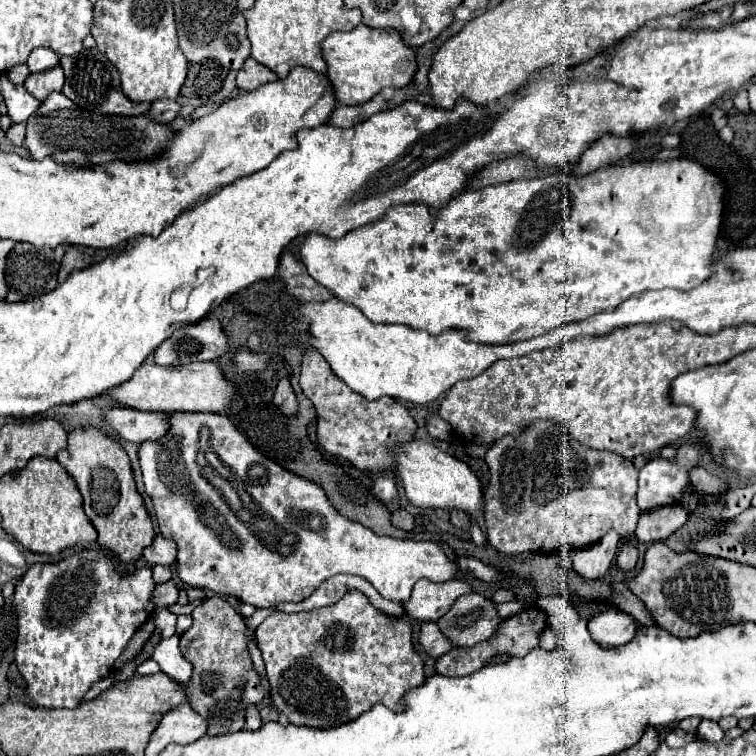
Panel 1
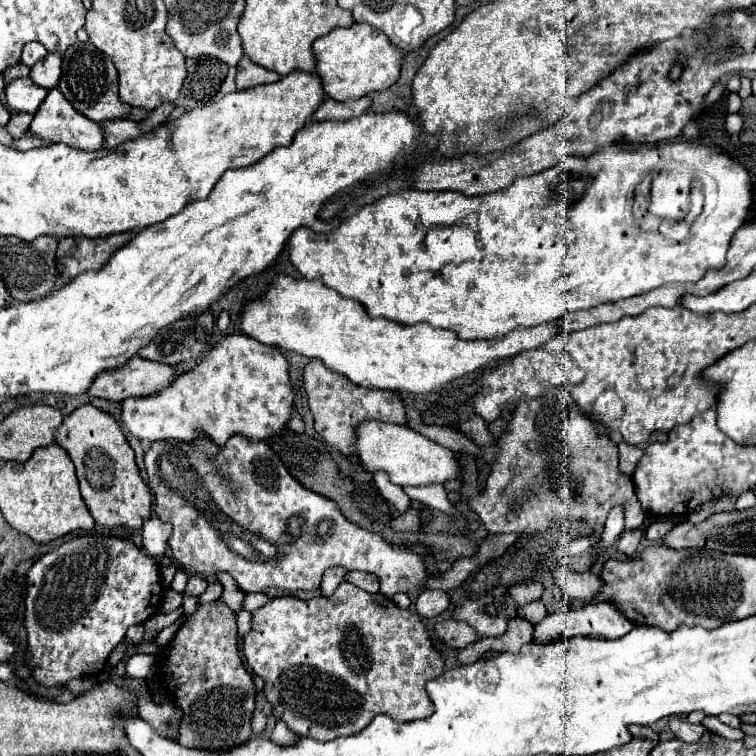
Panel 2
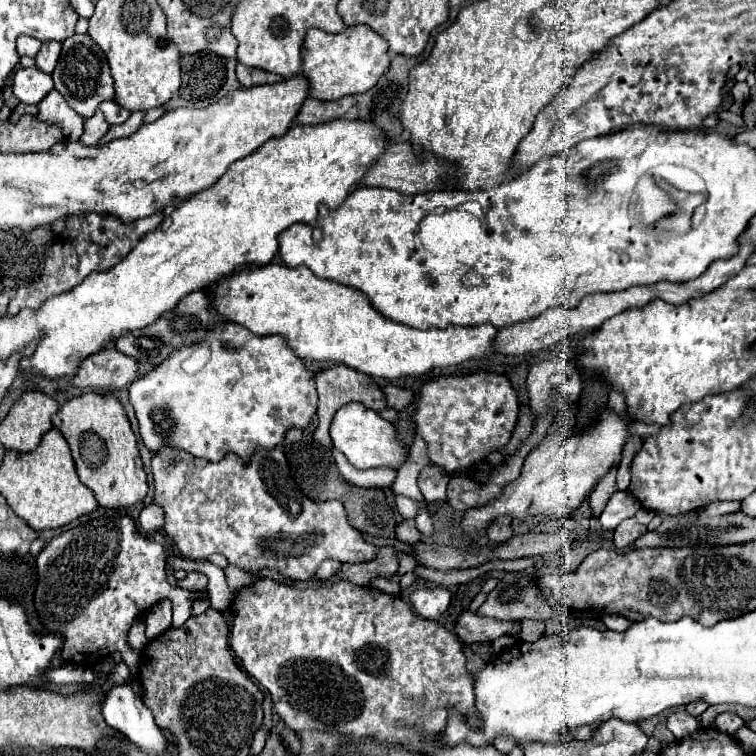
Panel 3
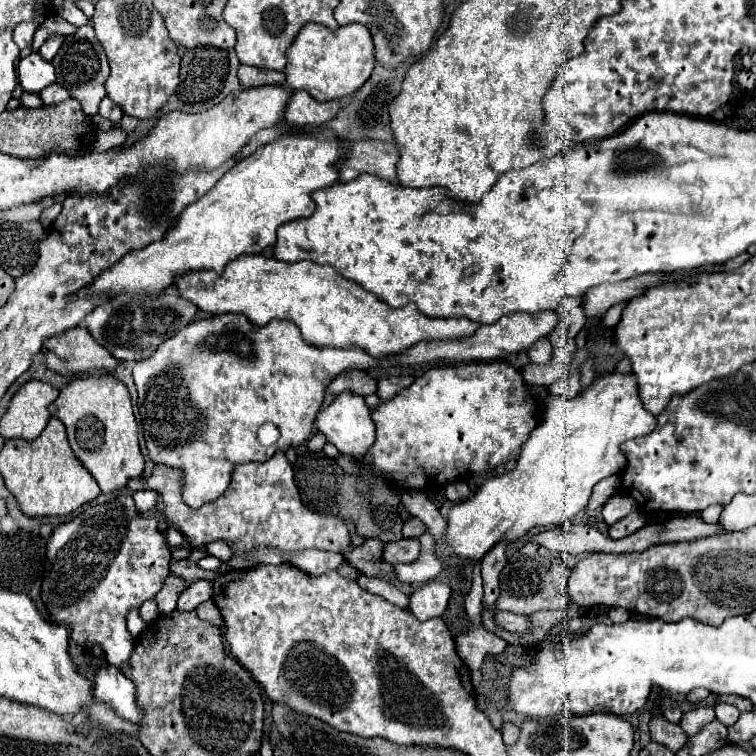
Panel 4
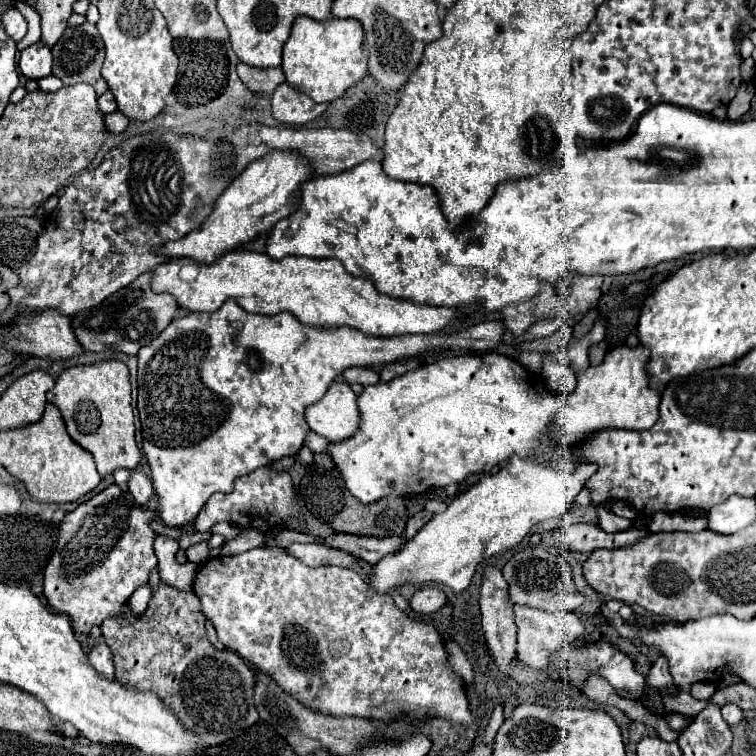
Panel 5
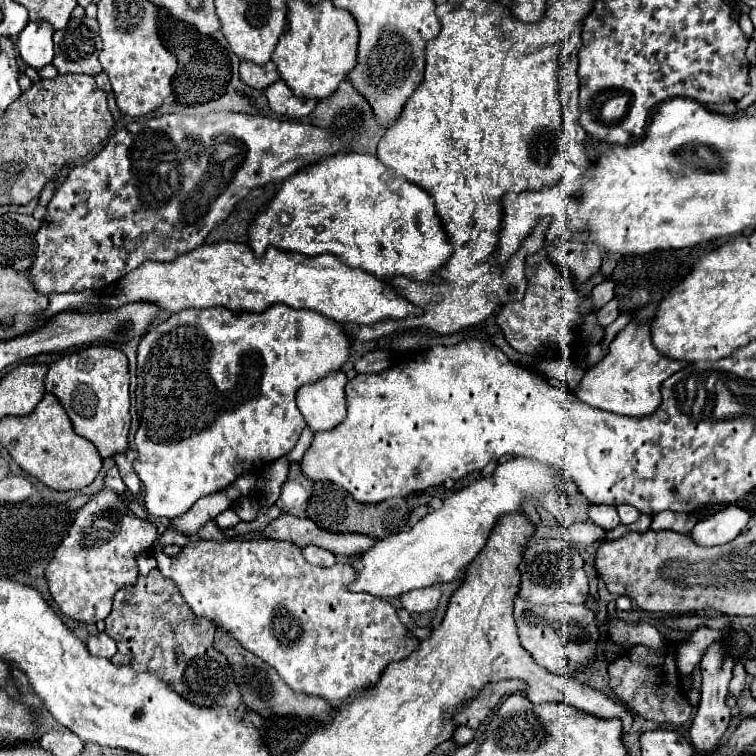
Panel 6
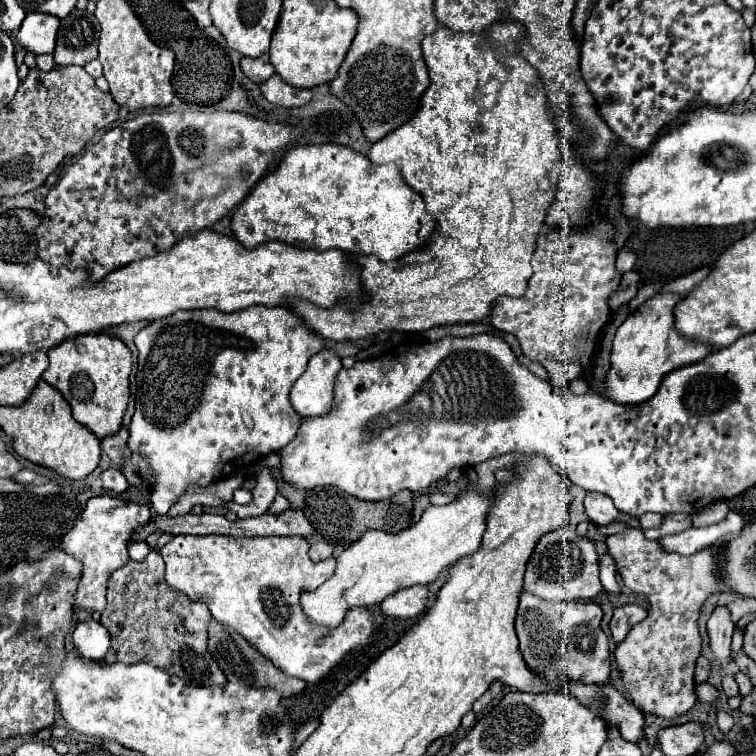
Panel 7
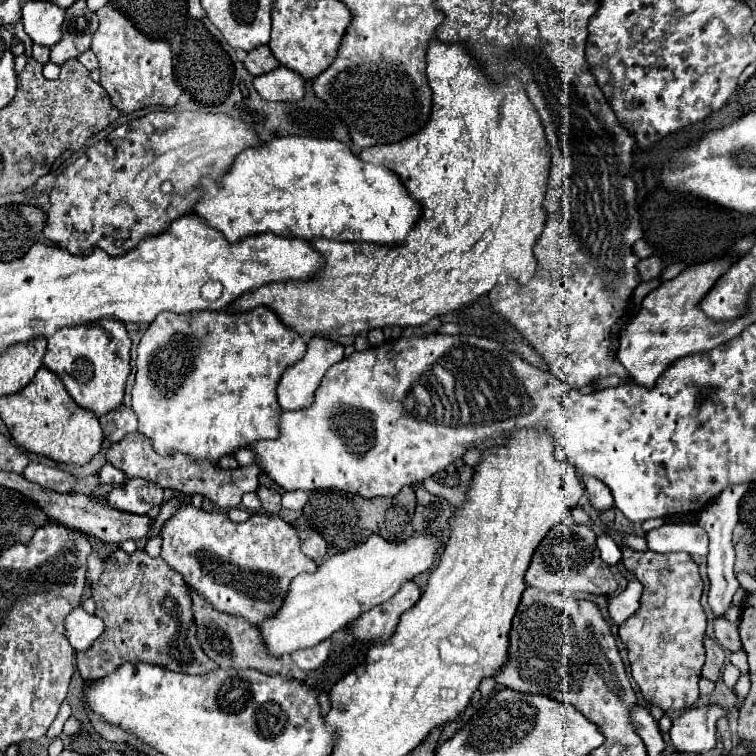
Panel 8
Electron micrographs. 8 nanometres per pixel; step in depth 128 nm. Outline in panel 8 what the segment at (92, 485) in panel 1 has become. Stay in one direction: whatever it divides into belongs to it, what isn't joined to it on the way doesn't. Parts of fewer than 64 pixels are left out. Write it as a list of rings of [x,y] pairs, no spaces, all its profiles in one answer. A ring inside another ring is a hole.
[[[100,320],[98,324],[60,328],[48,338],[48,350],[44,356],[44,368],[58,374],[68,394],[84,410],[90,410],[96,418],[120,408],[128,374],[130,374],[130,338],[122,322]]]

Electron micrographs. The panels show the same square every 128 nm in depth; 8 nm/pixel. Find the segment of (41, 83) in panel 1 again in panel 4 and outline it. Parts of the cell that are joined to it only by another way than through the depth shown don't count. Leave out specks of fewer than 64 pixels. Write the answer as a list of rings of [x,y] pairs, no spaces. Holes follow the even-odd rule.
[[[50,36],[50,38],[42,44],[42,48],[40,48],[40,56],[50,62],[50,60],[56,56],[56,52],[58,52],[60,46],[62,46],[62,36]]]

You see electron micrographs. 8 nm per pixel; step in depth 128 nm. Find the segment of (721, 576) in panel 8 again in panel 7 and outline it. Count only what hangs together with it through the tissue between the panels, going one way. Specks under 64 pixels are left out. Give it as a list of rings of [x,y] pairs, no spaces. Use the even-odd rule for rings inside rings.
[[[714,502],[706,506],[700,514],[694,516],[694,524],[714,524],[720,522],[730,512],[730,506],[726,502]],[[716,608],[710,616],[708,624],[708,638],[710,638],[710,650],[714,654],[714,662],[718,668],[728,668],[730,664],[730,640],[734,634],[734,622],[730,620],[730,614],[726,608]]]

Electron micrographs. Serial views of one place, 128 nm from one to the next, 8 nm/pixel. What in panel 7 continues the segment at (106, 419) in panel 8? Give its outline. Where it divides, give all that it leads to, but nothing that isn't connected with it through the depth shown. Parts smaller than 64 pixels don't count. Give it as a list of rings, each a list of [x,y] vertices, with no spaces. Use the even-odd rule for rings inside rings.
[[[120,428],[120,432],[116,436],[110,436],[110,438],[104,438],[102,440],[102,450],[110,456],[110,460],[122,468],[122,464],[126,462],[126,458],[130,456],[128,452],[128,430],[126,428]]]

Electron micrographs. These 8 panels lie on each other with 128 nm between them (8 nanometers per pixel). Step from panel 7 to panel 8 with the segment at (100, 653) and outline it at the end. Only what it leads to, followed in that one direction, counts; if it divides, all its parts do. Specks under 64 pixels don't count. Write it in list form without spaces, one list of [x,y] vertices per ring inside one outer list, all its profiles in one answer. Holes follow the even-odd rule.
[[[76,608],[66,618],[66,634],[76,652],[86,652],[102,636],[104,622],[82,608]]]

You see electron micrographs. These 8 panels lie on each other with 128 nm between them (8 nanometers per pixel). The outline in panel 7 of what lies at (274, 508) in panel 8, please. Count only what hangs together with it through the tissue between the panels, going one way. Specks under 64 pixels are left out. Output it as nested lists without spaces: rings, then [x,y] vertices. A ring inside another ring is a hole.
[[[254,468],[250,472],[252,478],[256,478],[256,486],[254,486],[254,500],[242,508],[241,505],[231,501],[224,504],[226,508],[237,514],[238,518],[250,518],[250,516],[258,516],[264,514],[268,510],[268,506],[274,502],[276,498],[276,478],[272,476],[270,468]]]

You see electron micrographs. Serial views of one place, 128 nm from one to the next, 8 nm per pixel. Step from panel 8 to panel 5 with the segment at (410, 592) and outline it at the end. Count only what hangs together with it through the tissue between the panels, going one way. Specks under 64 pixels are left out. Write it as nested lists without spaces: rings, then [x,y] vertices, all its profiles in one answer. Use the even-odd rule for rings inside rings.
[[[424,586],[416,590],[416,594],[410,598],[410,606],[418,614],[432,614],[440,610],[446,604],[446,594],[438,586]]]

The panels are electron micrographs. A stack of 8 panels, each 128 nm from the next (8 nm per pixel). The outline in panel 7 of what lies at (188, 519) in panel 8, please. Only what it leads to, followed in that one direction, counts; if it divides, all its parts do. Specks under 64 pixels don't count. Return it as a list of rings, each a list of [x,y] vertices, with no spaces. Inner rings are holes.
[[[174,536],[160,554],[166,562],[166,582],[170,588],[182,592],[190,600],[204,602],[212,616],[242,634],[264,658],[268,658],[278,670],[290,678],[300,678],[308,684],[324,680],[348,654],[368,650],[376,636],[376,622],[368,608],[350,608],[346,618],[336,628],[326,628],[308,620],[300,606],[302,590],[314,590],[334,574],[334,558],[324,562],[312,562],[308,558],[310,542],[298,536],[270,536],[270,538],[232,538],[232,536]]]

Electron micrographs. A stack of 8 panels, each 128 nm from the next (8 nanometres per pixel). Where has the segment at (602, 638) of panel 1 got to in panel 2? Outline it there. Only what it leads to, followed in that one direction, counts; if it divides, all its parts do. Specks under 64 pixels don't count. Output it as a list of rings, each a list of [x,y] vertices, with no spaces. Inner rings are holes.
[[[598,602],[598,604],[592,604],[592,606],[584,606],[580,610],[547,615],[540,624],[536,624],[534,640],[540,644],[548,644],[548,642],[571,638],[578,636],[578,634],[594,636],[594,638],[606,638],[606,640],[618,640],[618,638],[626,636],[632,628],[634,628],[634,624],[618,608],[614,608],[614,604],[608,604],[608,602],[600,604]]]

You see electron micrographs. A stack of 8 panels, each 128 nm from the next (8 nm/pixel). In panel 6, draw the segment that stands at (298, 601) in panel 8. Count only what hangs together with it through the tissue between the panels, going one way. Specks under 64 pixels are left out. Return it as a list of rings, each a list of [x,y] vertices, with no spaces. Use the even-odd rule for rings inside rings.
[[[512,458],[500,464],[492,476],[475,480],[444,500],[440,510],[426,514],[408,532],[382,538],[370,552],[358,556],[352,562],[358,570],[358,578],[350,584],[350,590],[378,598],[394,598],[432,584],[454,582],[462,578],[468,564],[484,550],[490,532],[502,516],[522,514],[526,512],[526,504],[540,506],[542,498],[552,490],[560,492],[554,470],[524,458]]]

